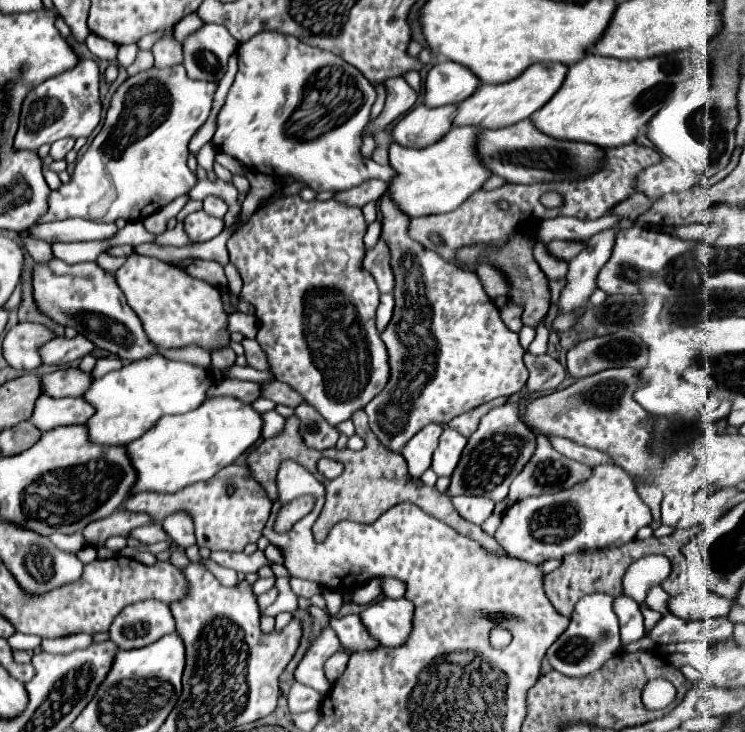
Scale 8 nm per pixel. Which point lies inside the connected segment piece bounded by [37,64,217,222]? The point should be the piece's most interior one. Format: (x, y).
(138, 162)

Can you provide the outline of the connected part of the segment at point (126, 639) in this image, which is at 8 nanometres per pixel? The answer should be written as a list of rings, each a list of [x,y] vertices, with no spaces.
[[[145,600],[125,606],[109,626],[109,640],[121,650],[143,648],[171,634],[173,616],[169,606],[159,600]]]

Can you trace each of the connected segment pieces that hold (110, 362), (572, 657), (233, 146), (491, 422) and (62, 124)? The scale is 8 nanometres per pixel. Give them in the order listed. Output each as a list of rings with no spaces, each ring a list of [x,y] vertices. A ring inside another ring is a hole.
[[[99,358],[97,364],[95,364],[95,368],[93,368],[93,372],[91,372],[91,378],[97,380],[97,378],[105,376],[107,372],[117,370],[117,368],[121,368],[121,366],[123,366],[123,362],[121,362],[119,358]]]
[[[589,594],[581,598],[573,610],[569,628],[547,648],[545,660],[565,676],[587,676],[601,668],[605,660],[615,656],[621,648],[619,642],[619,624],[611,608],[613,596],[607,594]]]
[[[259,32],[239,46],[239,70],[227,94],[227,100],[217,116],[217,132],[213,144],[217,150],[237,158],[253,172],[269,174],[275,178],[293,178],[307,184],[313,192],[339,192],[359,186],[371,178],[389,182],[393,170],[381,166],[361,154],[361,136],[369,124],[369,112],[375,102],[373,84],[345,64],[333,52],[313,48],[279,32]],[[321,68],[343,68],[343,84],[335,84],[337,110],[333,126],[321,128],[321,138],[313,138],[317,128],[311,126],[313,116],[293,122],[291,116],[301,108],[305,98],[305,84]]]
[[[507,402],[499,408],[493,408],[481,418],[479,428],[469,436],[465,452],[461,454],[457,472],[453,472],[451,476],[451,486],[449,486],[451,496],[459,494],[487,496],[495,504],[507,498],[509,484],[513,482],[517,472],[525,468],[529,456],[535,454],[537,446],[537,434],[521,420],[519,404],[521,402]]]
[[[79,60],[79,64],[67,72],[61,72],[43,84],[35,86],[23,102],[19,130],[15,134],[15,150],[37,150],[41,144],[53,144],[59,138],[87,138],[101,120],[101,98],[99,98],[101,74],[95,60]]]

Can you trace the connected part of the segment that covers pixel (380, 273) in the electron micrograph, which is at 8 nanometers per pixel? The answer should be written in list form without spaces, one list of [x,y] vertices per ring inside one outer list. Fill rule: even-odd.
[[[377,242],[377,246],[367,252],[363,260],[363,268],[373,276],[381,294],[393,290],[393,272],[389,268],[389,250],[385,248],[385,244]]]

